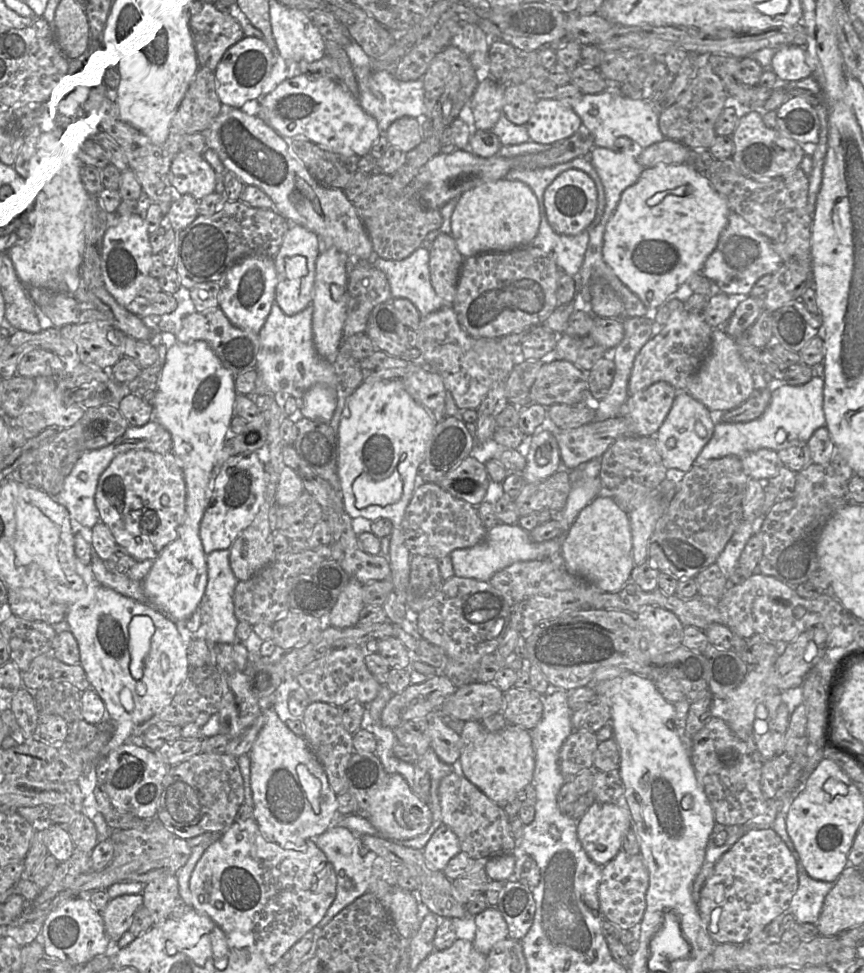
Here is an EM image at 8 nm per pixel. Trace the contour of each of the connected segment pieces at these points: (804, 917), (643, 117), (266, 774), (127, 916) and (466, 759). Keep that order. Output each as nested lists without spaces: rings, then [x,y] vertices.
[[[796,864],[798,888],[793,895],[788,912],[799,923],[817,923],[824,899],[836,881],[827,882],[811,878],[802,864]]]
[[[617,84],[598,94],[588,94],[579,97],[578,102],[569,103],[575,113],[581,118],[582,125],[587,128],[594,138],[595,147],[615,150],[615,141],[619,137],[628,137],[640,148],[665,139],[659,128],[659,113],[655,104],[643,98],[631,98],[622,95]]]
[[[273,708],[264,713],[264,724],[255,739],[250,756],[250,787],[253,814],[266,839],[285,849],[299,849],[309,840],[323,834],[333,823],[338,808],[338,795],[328,783],[326,773],[310,750],[304,737],[295,735],[281,721]]]
[[[129,894],[116,897],[102,912],[105,933],[112,942],[118,942],[129,930],[135,911],[143,906],[143,894]]]
[[[467,721],[460,738],[459,772],[494,803],[504,807],[532,782],[535,758],[530,731],[515,725],[507,725],[500,731],[489,731],[480,722]]]

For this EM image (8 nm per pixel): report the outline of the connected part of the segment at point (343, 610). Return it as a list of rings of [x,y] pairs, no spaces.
[[[349,578],[347,585],[331,610],[327,625],[336,629],[346,629],[357,624],[364,608],[364,585],[354,578]]]

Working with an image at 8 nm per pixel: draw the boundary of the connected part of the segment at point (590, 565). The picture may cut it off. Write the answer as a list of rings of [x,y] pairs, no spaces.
[[[600,493],[567,531],[561,554],[570,575],[585,579],[604,592],[619,592],[634,568],[629,514],[610,495]]]

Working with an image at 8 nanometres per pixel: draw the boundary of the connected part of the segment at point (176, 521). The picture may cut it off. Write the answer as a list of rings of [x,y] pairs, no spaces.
[[[148,449],[130,450],[117,455],[100,475],[95,504],[100,520],[110,529],[116,545],[127,551],[136,562],[154,561],[177,536],[177,530],[185,516],[186,485],[182,467],[171,451],[158,453]]]

